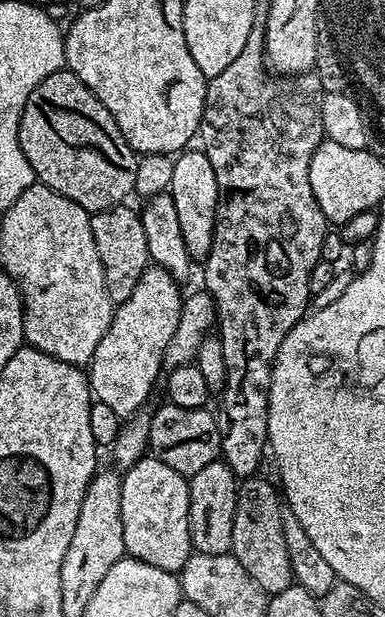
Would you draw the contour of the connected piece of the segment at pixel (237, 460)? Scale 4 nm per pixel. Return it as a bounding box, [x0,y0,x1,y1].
[198,26,330,478]

